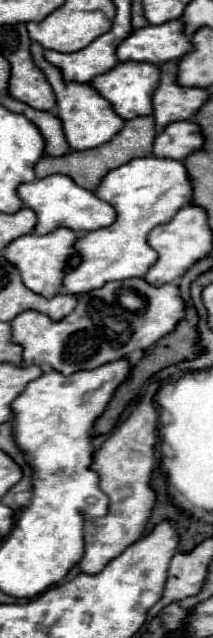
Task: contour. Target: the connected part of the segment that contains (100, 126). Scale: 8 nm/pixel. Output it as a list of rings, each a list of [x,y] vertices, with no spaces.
[[[39,42],[31,44],[31,54],[37,66],[45,72],[55,98],[57,98],[57,116],[63,122],[63,130],[67,136],[67,142],[71,144],[73,150],[87,150],[87,148],[97,148],[105,142],[109,142],[123,126],[123,118],[113,110],[113,106],[91,86],[91,84],[79,84],[79,82],[65,82],[63,74],[57,66],[45,60],[43,56],[43,46]]]

